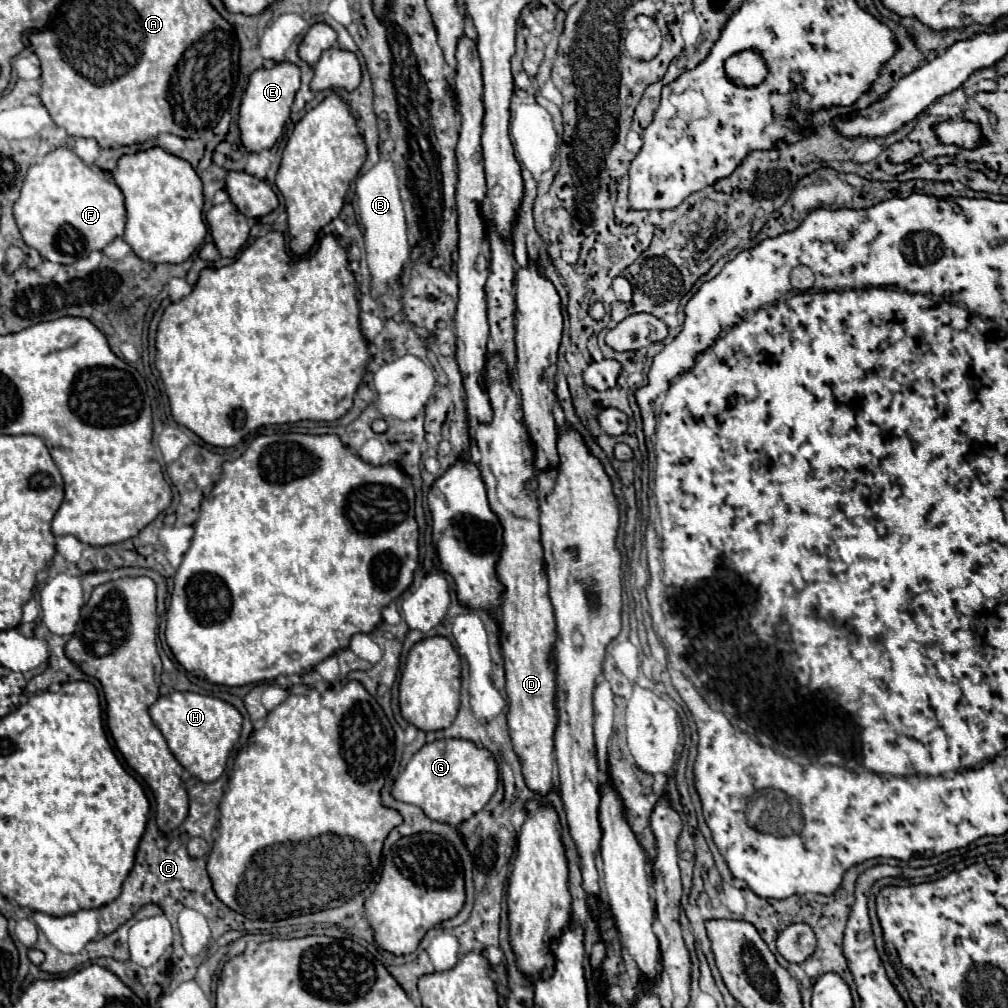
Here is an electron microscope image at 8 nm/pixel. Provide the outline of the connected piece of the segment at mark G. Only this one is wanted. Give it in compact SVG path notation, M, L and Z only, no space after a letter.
M445 738L425 744L399 774L393 784L393 796L401 802L421 806L431 820L459 826L463 820L479 812L497 790L499 764L487 748L479 748L471 740Z

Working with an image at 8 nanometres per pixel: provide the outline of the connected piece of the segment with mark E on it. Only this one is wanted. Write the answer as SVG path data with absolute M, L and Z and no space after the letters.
M279 62L271 68L259 68L251 74L239 110L241 142L247 150L259 152L263 148L271 148L277 142L277 138L283 134L283 126L289 118L295 92L299 90L299 76L301 70L291 62Z

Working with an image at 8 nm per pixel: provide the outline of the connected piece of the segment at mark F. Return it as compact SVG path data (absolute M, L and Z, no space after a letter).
M55 148L43 162L27 170L13 214L25 244L57 264L73 264L73 258L85 258L93 250L103 250L109 242L123 236L127 218L121 188L97 166L83 164L71 148Z

